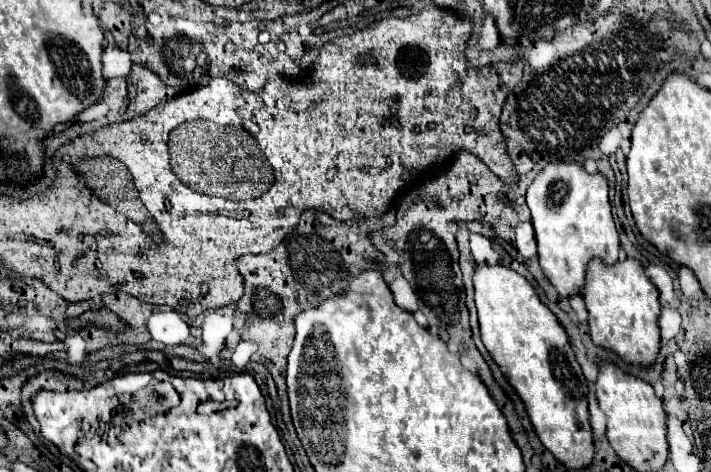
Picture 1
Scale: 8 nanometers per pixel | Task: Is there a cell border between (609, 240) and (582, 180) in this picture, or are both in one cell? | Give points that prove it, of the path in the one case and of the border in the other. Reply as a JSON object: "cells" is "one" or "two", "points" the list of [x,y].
{"cells":"one","points":[[597,224],[592,192]]}

